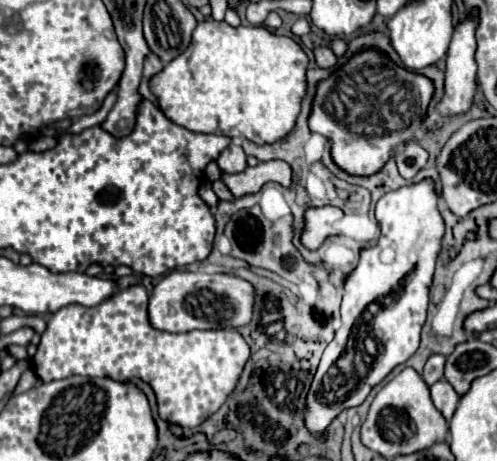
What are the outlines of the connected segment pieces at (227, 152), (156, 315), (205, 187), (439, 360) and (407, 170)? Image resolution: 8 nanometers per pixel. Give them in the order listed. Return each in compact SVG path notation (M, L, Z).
M228 144L224 148L224 152L220 152L220 156L216 158L216 164L220 166L222 172L236 174L236 172L242 172L246 168L246 154L244 154L242 146Z
M174 270L150 292L148 320L156 330L188 332L210 328L240 328L252 318L252 286L232 274L202 274Z
M209 181L202 183L198 193L202 200L208 204L208 206L216 206L216 204L218 204L218 197L214 194L214 191L210 185L211 182Z
M430 356L428 358L428 362L424 366L424 374L422 374L422 378L424 378L424 382L428 386L434 384L434 382L438 382L438 380L442 380L442 376L444 376L444 364L446 364L444 356Z
M406 142L396 150L394 158L396 158L396 166L398 166L400 176L410 180L426 164L428 154L418 142Z

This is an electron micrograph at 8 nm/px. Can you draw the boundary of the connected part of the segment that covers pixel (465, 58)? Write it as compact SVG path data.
M476 8L466 12L464 20L454 26L454 36L452 36L452 42L450 42L450 48L448 48L446 68L444 68L444 96L436 104L436 108L442 116L454 116L454 114L462 116L474 106L474 96L478 92L478 82L476 82L476 72L478 72L476 28L478 28L478 10Z

